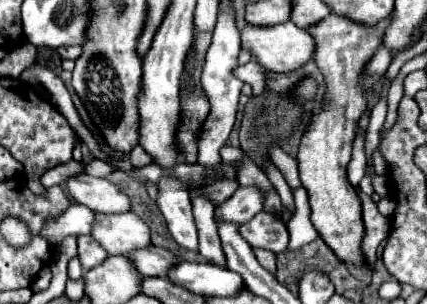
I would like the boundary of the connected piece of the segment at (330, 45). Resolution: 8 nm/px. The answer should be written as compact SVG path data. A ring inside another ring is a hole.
M325 17L319 25L311 25L311 29L305 29L307 33L311 33L313 41L315 41L315 61L321 69L321 73L325 75L325 83L327 83L327 91L325 91L325 99L329 99L329 107L319 113L313 115L311 123L307 125L307 131L301 137L301 145L299 145L299 177L303 187L309 191L309 203L311 203L311 221L317 229L317 233L321 235L321 239L335 251L335 255L339 259L343 259L345 263L357 263L357 265L365 265L363 255L361 255L361 239L363 239L363 221L361 221L361 201L359 195L355 193L355 189L351 187L351 183L347 181L345 175L345 167L351 159L351 145L355 139L355 125L359 121L359 117L365 111L365 97L359 89L359 79L363 75L363 67L365 63L371 59L371 55L375 53L375 49L381 45L379 39L383 35L383 29L389 25L389 17L381 23L375 25L375 29L371 27L363 27L357 25L345 17Z

